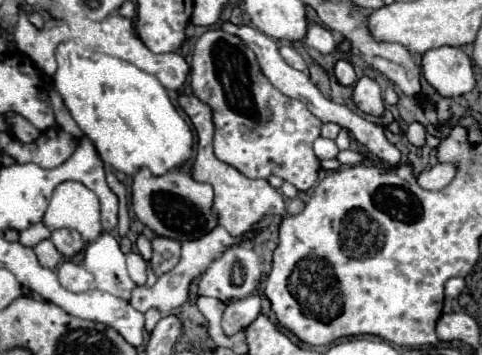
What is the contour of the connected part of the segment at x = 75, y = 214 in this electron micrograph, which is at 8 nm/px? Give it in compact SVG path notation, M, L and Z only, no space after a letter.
M61 182L53 190L43 224L49 230L77 230L85 242L93 242L103 232L99 222L99 200L81 182Z

